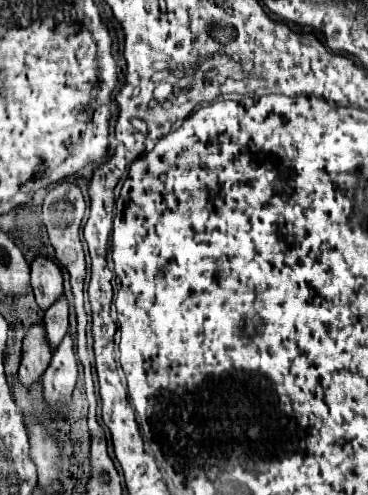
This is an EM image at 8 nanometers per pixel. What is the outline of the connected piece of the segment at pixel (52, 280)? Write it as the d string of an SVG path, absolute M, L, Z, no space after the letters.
M38 255L30 263L30 285L40 309L48 309L58 297L62 297L62 271L50 257Z

